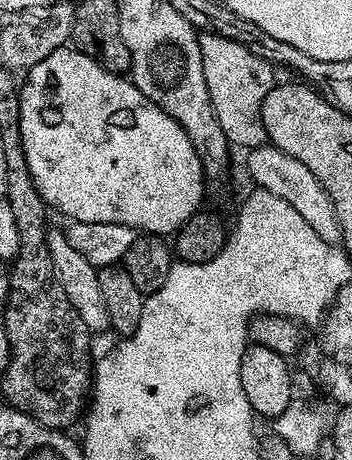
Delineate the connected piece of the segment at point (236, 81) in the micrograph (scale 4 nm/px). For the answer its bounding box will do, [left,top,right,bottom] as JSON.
[198,31,276,150]

